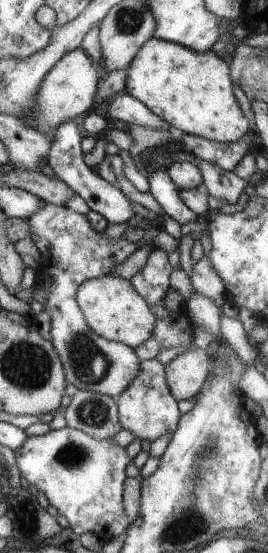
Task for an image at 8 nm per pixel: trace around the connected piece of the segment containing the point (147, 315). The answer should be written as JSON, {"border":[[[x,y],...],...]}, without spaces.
{"border":[[[115,275],[89,279],[79,287],[78,302],[88,327],[108,341],[122,342],[135,348],[141,343],[148,343],[154,334],[156,307],[148,305],[148,301],[134,291],[127,279]]]}

